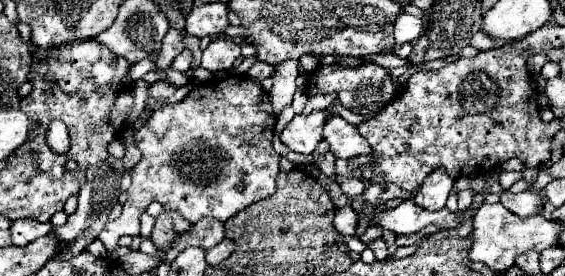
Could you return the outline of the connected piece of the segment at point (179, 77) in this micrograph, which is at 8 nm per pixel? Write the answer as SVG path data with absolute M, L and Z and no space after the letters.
M168 68L165 71L156 70L157 73L165 75L165 80L174 84L176 87L181 87L188 85L190 83L190 78L182 72L175 71L172 68Z

